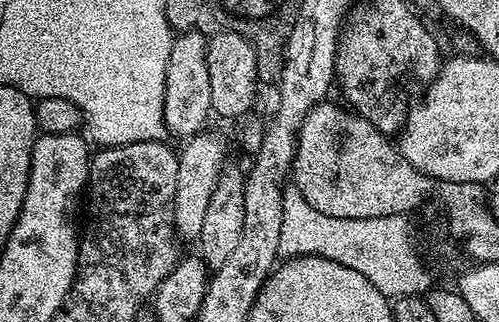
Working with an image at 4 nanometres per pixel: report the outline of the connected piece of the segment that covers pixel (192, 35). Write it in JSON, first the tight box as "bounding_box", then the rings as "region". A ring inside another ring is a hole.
{"bounding_box":[164,31,212,138],"region":[[[200,31],[179,34],[170,47],[170,60],[166,62],[166,91],[164,92],[164,122],[174,138],[195,137],[205,128],[212,113],[210,103],[210,71],[206,71],[208,37]]]}

